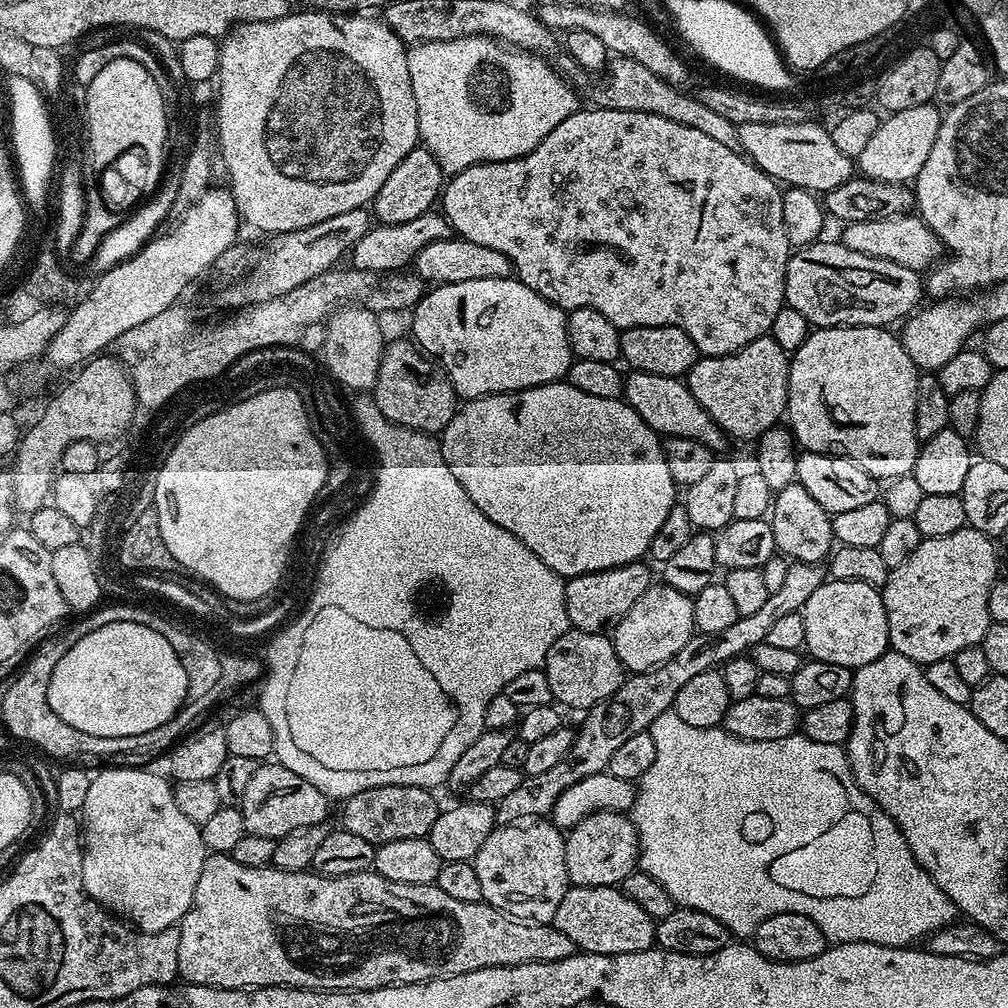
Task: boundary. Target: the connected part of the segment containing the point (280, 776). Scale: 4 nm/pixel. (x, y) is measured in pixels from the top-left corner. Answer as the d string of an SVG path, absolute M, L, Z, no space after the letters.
M264 762L254 770L254 778L246 794L242 794L242 802L238 807L246 822L247 834L258 834L277 841L296 830L324 824L327 821L328 804L329 797L324 796L318 786L310 786L306 778L298 778L294 770L286 770L278 762Z

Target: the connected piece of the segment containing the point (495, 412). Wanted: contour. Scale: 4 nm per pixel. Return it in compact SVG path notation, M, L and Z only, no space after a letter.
M567 382L464 400L438 439L450 474L462 482L470 502L490 522L510 530L562 578L643 561L666 514L678 503L678 485L666 466L664 445L656 431L623 399L594 398Z

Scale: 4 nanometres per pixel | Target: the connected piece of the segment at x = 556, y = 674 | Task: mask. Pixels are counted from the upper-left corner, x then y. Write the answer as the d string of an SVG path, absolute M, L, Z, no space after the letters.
M569 627L568 632L562 634L562 638L554 642L554 646L550 646L544 659L543 670L546 682L550 682L553 701L557 705L565 704L568 708L581 708L581 710L593 708L598 702L610 698L610 694L614 694L614 690L618 690L618 686L622 686L626 678L626 669L618 658L615 646L612 645L611 635L603 632L583 632L574 627Z

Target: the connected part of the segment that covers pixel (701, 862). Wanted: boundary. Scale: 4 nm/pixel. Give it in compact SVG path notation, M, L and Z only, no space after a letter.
M671 710L658 714L658 718L654 718L650 731L654 738L654 750L656 751L654 754L654 766L650 766L650 770L646 770L644 777L638 781L636 801L633 802L630 813L632 824L636 828L636 832L640 835L640 859L638 861L638 868L639 871L650 874L650 878L654 878L654 882L658 882L662 886L662 890L666 890L666 894L670 894L670 898L677 906L702 910L706 914L710 914L710 918L718 918L718 922L722 922L722 926L726 926L729 933L736 938L750 938L756 933L758 926L762 926L762 922L766 922L766 918L770 918L774 914L806 914L806 918L810 918L810 922L814 922L814 926L818 926L818 930L822 930L822 934L828 939L829 945L849 944L850 942L870 942L871 944L890 946L891 948L907 948L915 945L917 942L923 941L925 938L931 936L933 932L942 930L947 924L951 924L957 919L958 909L956 903L936 885L930 878L930 874L926 874L926 870L922 870L922 866L914 858L914 854L910 850L906 838L900 833L900 827L856 785L856 779L852 773L852 764L848 760L848 753L841 745L814 742L809 736L803 734L797 734L790 738L778 738L774 742L746 742L742 738L732 736L730 733L724 731L723 727L699 728L698 726L689 726L688 723L677 720L676 713Z

